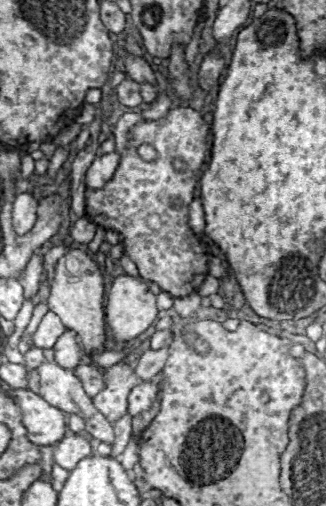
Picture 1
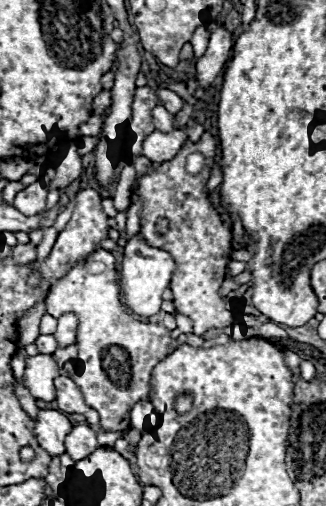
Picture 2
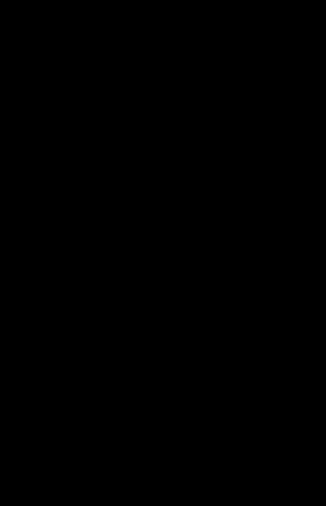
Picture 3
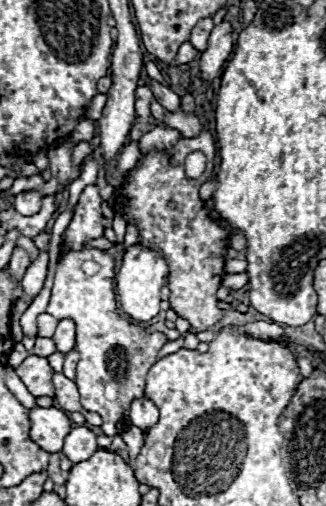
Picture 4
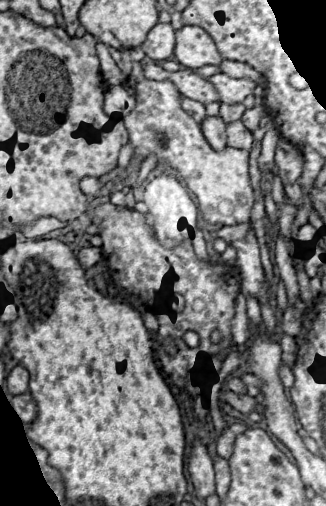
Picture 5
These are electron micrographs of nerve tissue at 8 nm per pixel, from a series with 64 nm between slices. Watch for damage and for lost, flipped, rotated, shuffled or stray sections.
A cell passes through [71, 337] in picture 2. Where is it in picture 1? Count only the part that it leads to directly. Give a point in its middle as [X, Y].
[68, 353]

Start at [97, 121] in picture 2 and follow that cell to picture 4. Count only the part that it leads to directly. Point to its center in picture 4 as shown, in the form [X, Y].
[86, 130]

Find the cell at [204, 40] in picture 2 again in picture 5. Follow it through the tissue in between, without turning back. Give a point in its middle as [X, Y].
[222, 476]

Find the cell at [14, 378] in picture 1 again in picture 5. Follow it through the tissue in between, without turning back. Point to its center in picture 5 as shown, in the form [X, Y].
[228, 89]

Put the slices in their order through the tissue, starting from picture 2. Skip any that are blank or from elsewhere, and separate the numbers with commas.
2, 4, 5, 1

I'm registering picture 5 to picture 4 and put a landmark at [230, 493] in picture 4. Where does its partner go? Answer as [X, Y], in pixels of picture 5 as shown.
[1, 64]

